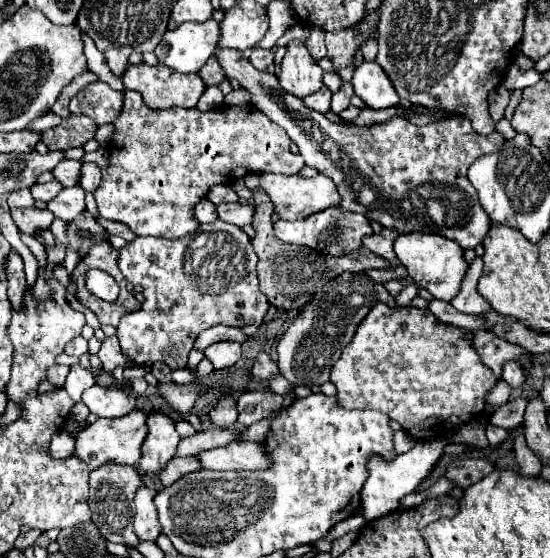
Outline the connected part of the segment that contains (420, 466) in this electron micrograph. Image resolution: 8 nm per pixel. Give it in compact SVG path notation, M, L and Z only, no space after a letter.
M432 440L432 442L418 442L412 450L408 450L406 454L400 454L392 462L384 462L380 456L374 456L368 462L370 476L368 476L360 494L366 522L372 522L372 520L382 518L390 512L396 512L400 508L400 500L404 496L416 492L416 488L428 478L428 474L432 472L432 468L436 466L436 462L442 456L442 450L444 450L444 442Z

